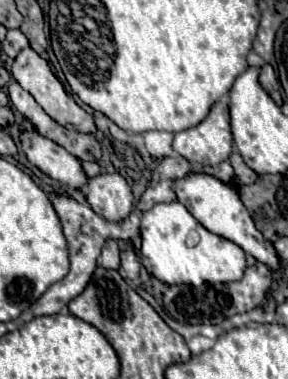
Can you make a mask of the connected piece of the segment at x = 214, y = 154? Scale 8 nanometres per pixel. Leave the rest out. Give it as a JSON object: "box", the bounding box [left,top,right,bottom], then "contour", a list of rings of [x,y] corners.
{"box":[173,101,233,165],"contour":[[[225,101],[215,103],[207,119],[197,127],[175,133],[173,147],[191,163],[219,165],[221,161],[227,161],[233,147],[229,105]]]}

